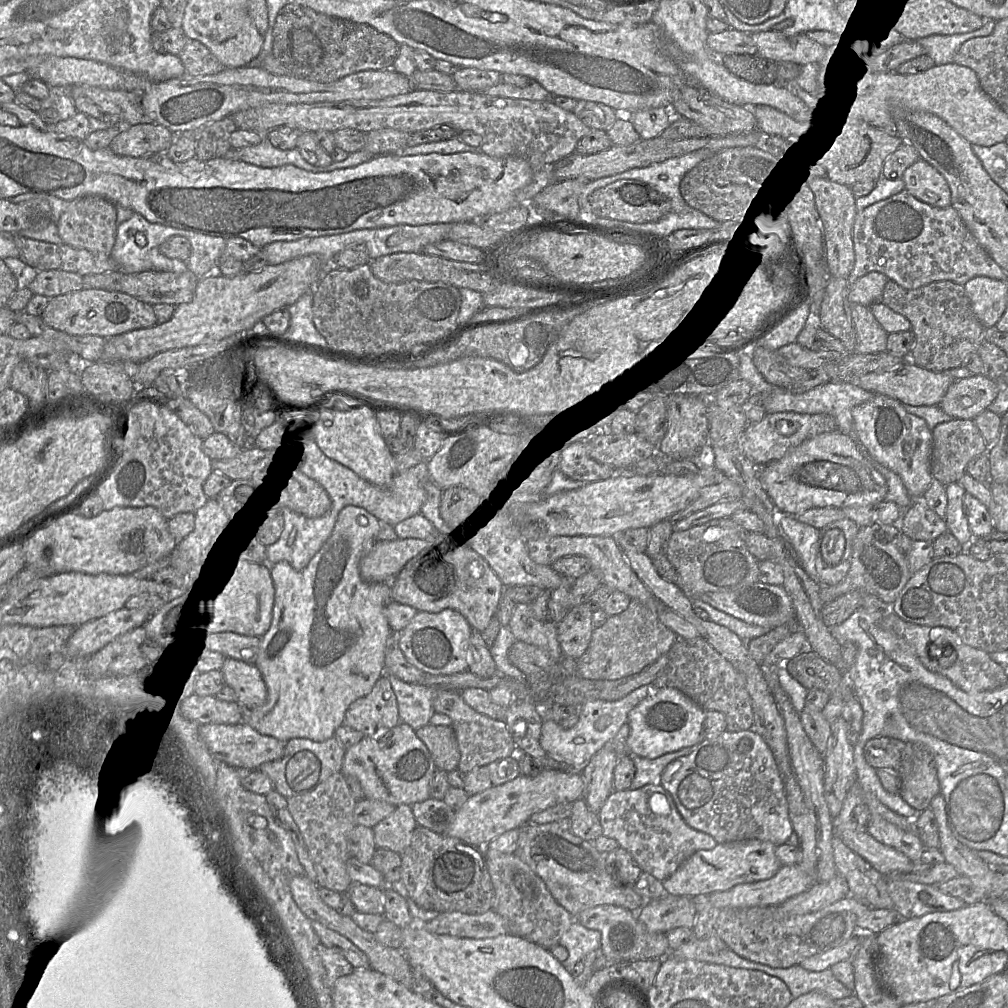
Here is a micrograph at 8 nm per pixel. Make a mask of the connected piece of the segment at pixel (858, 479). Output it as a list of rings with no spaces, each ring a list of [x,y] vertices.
[[[839,431],[819,434],[789,449],[780,459],[760,468],[760,480],[779,514],[790,516],[802,514],[812,508],[865,506],[883,501],[887,493],[883,475],[862,454],[855,439]]]

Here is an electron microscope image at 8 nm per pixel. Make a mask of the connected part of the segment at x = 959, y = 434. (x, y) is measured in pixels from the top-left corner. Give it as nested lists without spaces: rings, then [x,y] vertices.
[[[952,419],[939,423],[932,432],[931,474],[932,478],[947,486],[966,473],[968,462],[974,457],[988,453],[988,444],[982,437],[974,420]]]

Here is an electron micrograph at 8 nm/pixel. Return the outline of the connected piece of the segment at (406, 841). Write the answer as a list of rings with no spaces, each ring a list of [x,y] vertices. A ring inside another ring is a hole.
[[[396,806],[391,815],[372,828],[376,848],[401,854],[410,844],[412,833],[417,826],[411,806]]]

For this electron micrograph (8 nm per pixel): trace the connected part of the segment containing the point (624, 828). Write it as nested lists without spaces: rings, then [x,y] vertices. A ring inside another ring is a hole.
[[[647,784],[636,790],[614,790],[598,817],[603,835],[615,839],[632,855],[643,872],[662,882],[695,852],[711,850],[718,844],[712,836],[693,829],[684,821],[671,795],[661,785]]]

